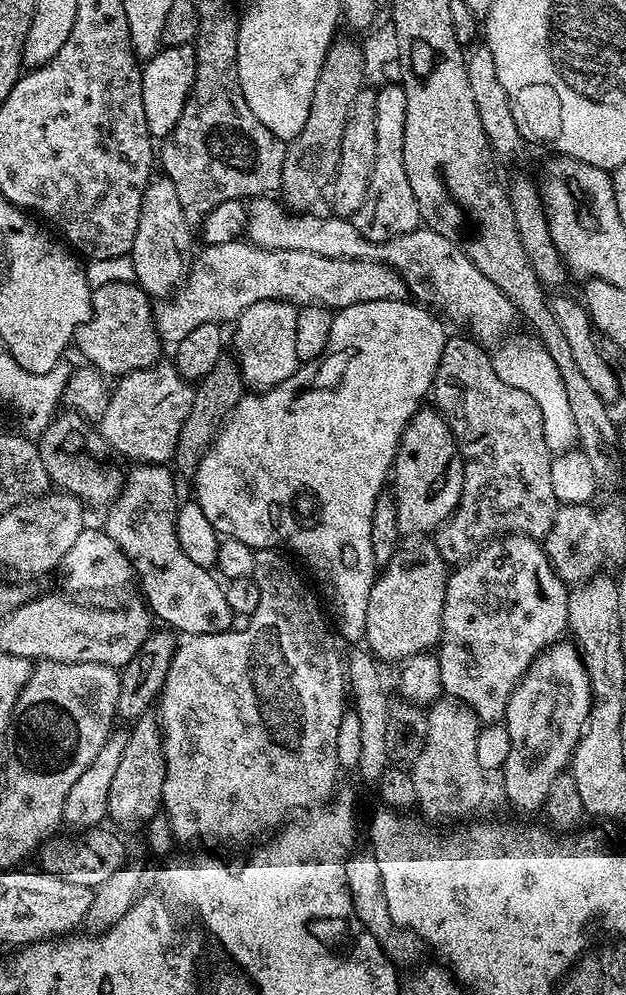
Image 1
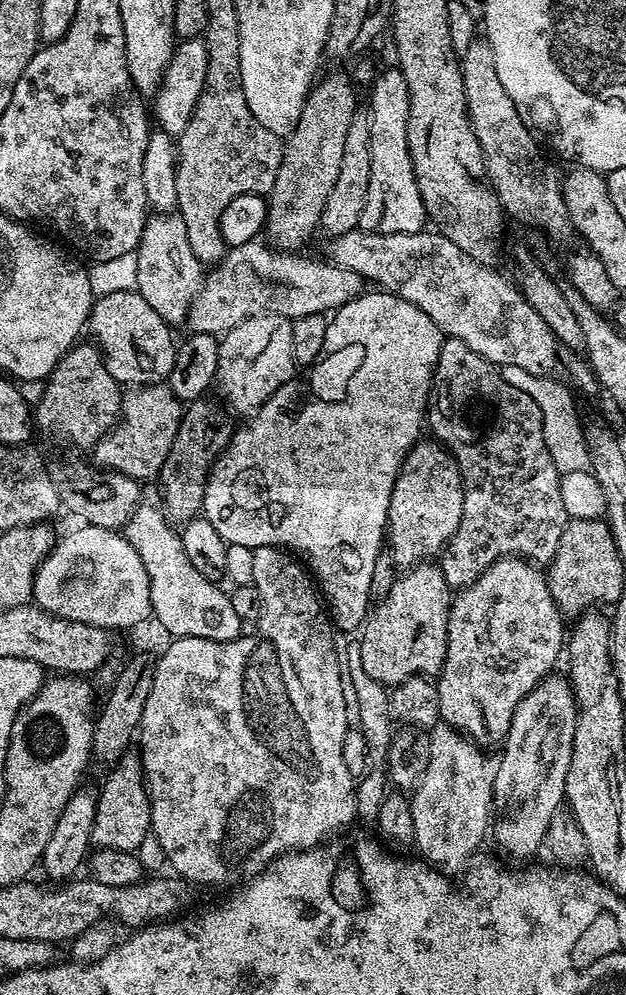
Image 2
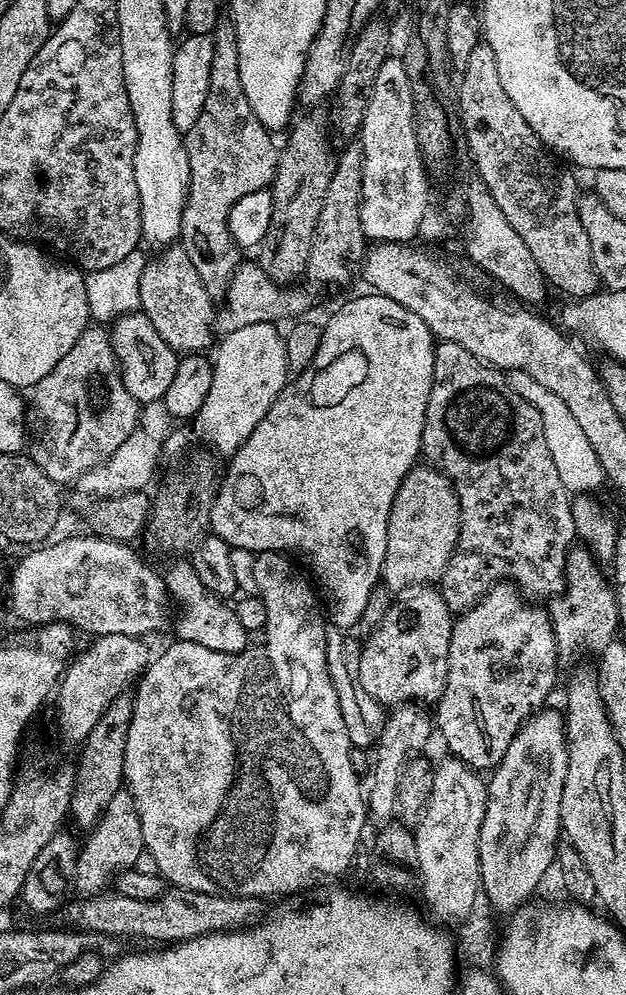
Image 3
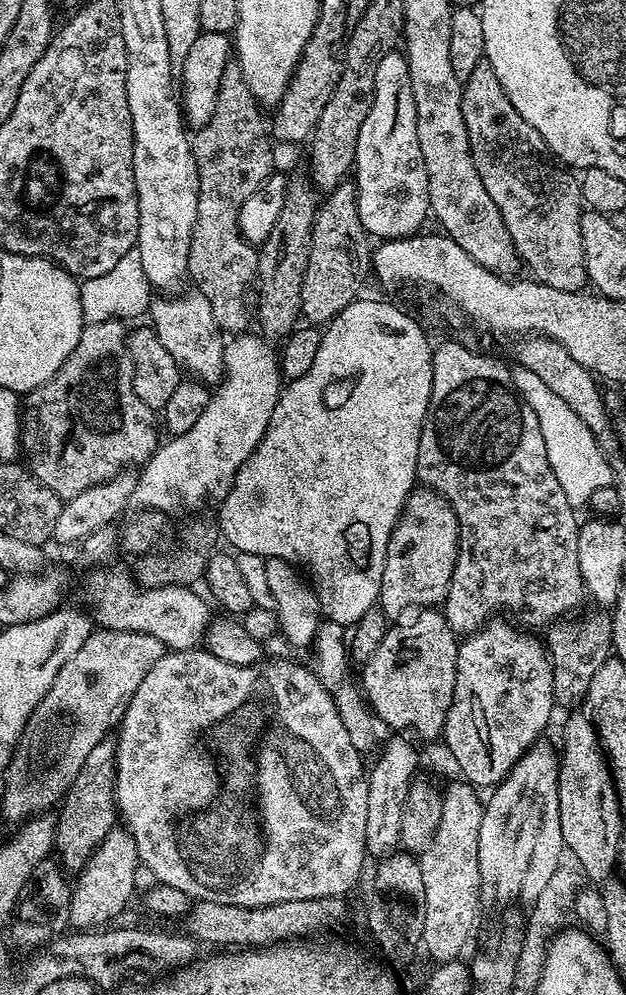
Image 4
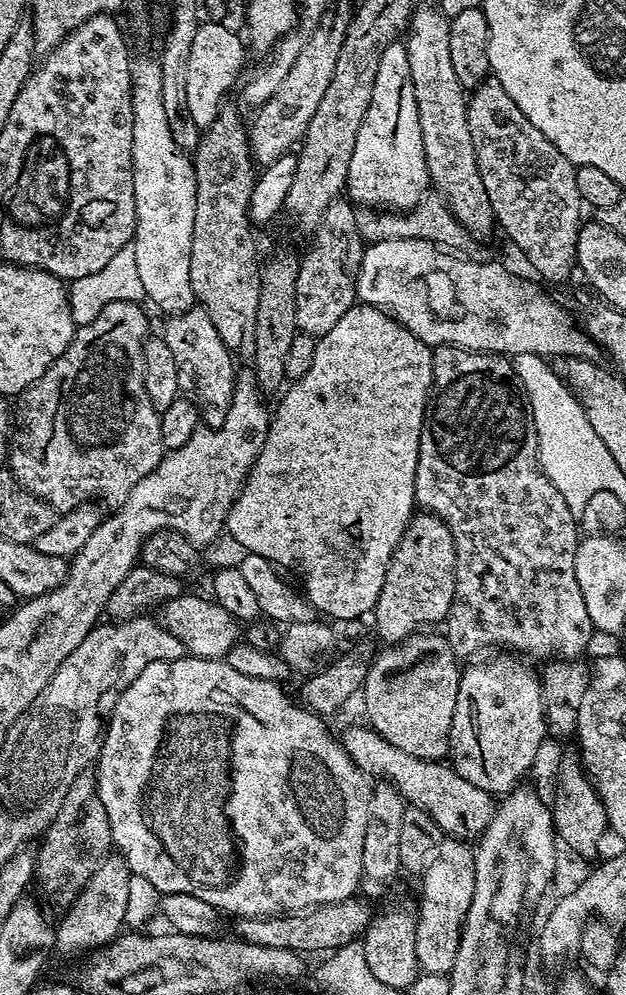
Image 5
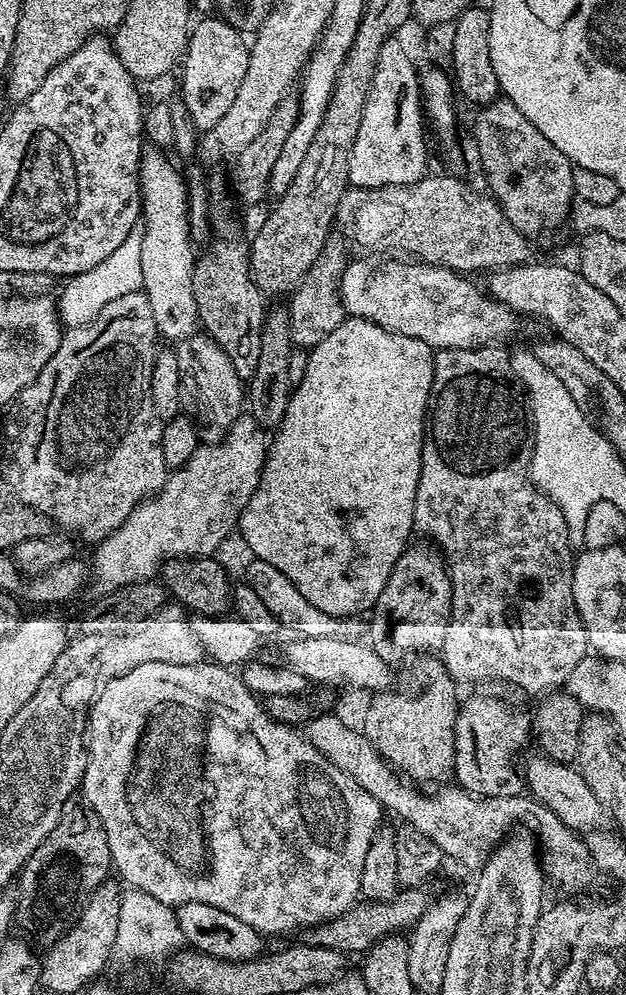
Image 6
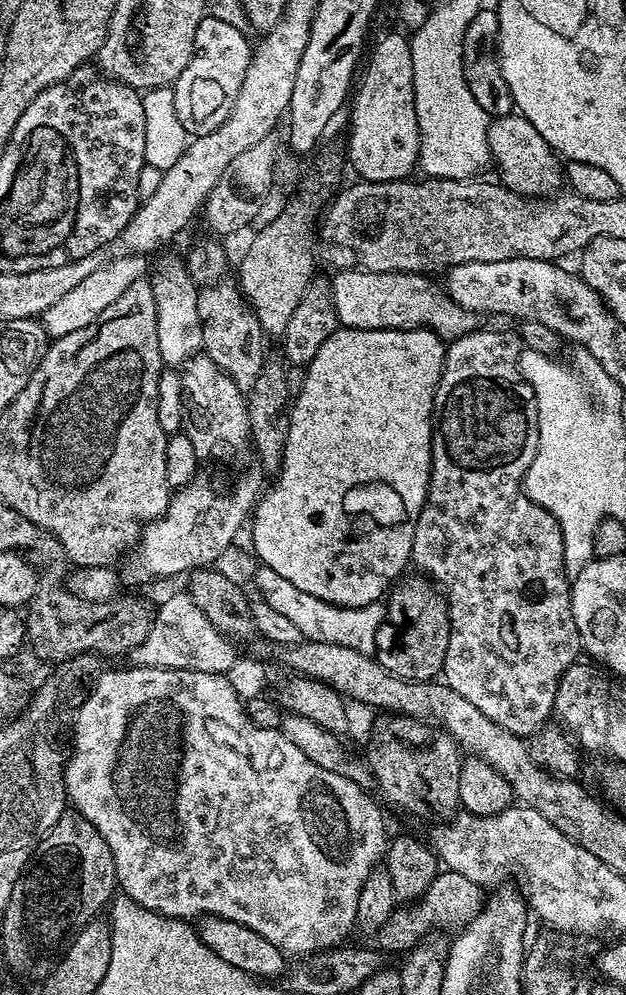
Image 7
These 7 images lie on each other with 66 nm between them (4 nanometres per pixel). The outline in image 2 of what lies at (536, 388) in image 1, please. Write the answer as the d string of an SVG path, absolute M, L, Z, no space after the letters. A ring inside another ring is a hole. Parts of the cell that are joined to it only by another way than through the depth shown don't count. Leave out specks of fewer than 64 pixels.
M510 364L503 365L502 371L506 382L510 382L510 386L518 386L518 390L530 394L530 398L538 402L538 410L542 410L546 450L550 450L550 458L554 466L561 474L585 471L589 467L588 443L584 440L584 424L576 413L576 404L572 401L573 393L569 385L564 382L559 384L552 376L538 376L530 370Z

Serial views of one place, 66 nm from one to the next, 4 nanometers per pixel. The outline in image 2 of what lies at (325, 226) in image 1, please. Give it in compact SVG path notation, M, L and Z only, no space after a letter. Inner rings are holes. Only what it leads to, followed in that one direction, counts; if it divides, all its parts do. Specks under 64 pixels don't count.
M357 230L341 236L331 237L328 252L331 263L339 268L349 268L363 277L366 282L374 283L383 291L392 292L406 302L418 306L438 326L438 330L449 340L466 342L474 354L486 358L491 364L503 366L510 364L530 370L538 376L552 376L560 368L562 345L556 335L538 318L538 310L526 302L519 287L511 279L499 276L495 267L480 263L450 242L436 230L411 232L410 234L378 234Z

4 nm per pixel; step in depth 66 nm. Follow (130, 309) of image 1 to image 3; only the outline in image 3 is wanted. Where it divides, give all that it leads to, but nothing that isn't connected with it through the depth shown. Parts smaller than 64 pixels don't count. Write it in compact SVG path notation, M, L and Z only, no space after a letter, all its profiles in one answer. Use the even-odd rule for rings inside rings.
M143 311L127 312L119 316L110 328L112 349L120 364L122 382L126 390L136 399L137 404L154 404L163 401L166 389L174 378L178 354L154 330L154 322L144 316Z

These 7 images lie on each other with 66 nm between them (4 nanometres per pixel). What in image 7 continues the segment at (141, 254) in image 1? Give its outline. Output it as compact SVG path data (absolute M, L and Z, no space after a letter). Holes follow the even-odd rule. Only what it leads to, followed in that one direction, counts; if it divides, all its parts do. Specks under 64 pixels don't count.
M197 354L182 365L180 381L184 387L184 406L190 423L186 434L194 442L194 454L201 462L217 460L220 464L236 464L250 456L250 418L246 393L215 362Z

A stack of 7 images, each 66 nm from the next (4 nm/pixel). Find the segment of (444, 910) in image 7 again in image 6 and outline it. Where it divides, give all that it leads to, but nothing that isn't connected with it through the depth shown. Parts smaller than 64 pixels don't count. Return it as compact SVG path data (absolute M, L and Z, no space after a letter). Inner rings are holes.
M427 887L405 888L396 893L393 900L377 902L357 902L345 910L338 918L325 920L324 923L309 928L306 932L307 943L319 948L329 948L335 952L363 954L373 948L382 938L407 933L422 918L430 906Z

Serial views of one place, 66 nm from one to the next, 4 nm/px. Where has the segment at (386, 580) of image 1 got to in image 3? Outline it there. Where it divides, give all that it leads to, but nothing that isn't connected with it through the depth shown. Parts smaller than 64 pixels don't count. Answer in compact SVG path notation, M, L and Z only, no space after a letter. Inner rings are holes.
M417 586L397 595L392 609L386 614L386 618L382 618L378 630L371 632L363 641L357 678L363 690L383 706L409 702L419 702L424 706L435 705L446 686L453 623L454 614L446 606L442 594L435 587Z

